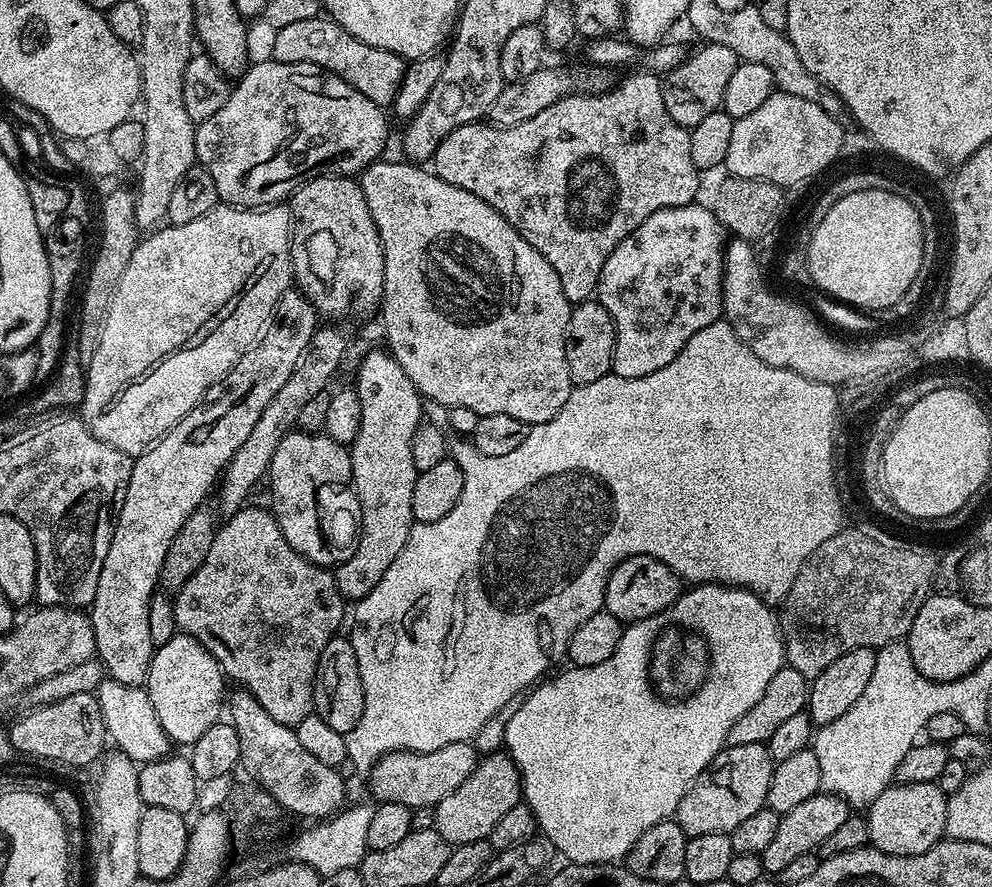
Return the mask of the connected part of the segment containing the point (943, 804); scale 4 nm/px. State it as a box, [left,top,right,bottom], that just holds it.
[866,784,948,856]

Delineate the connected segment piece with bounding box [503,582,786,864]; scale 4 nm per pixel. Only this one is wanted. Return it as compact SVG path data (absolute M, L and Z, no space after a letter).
M697 584L689 589L689 592L688 589L681 591L677 600L666 606L662 614L654 614L627 625L621 631L614 654L610 654L606 662L585 668L572 666L569 667L569 672L560 672L553 680L545 679L537 683L508 716L503 747L520 771L523 803L534 814L537 829L548 837L559 855L561 852L565 856L565 861L573 864L611 864L623 861L634 842L638 842L638 838L642 838L642 834L650 830L650 826L673 819L688 787L708 769L708 763L725 747L730 726L734 726L734 722L738 722L738 718L742 718L742 714L746 714L746 710L750 710L750 706L758 702L758 698L762 698L774 674L785 667L784 639L780 637L780 624L773 605L767 604L761 596L754 595L750 590L726 584Z

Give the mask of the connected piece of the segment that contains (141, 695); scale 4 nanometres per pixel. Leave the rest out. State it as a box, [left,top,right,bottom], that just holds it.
[95,678,170,765]

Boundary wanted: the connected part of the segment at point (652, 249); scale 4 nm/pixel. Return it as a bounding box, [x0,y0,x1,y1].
[595,202,726,378]

